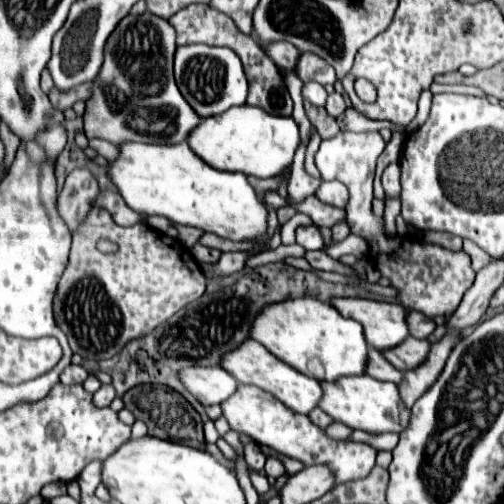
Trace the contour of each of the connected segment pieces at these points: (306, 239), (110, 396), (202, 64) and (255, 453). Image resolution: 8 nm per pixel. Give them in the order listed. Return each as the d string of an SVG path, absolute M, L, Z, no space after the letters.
M316 224L310 226L300 226L296 230L296 242L304 246L306 250L322 250L324 246L324 236Z
M104 384L104 386L100 386L100 390L94 394L94 404L98 406L98 408L106 408L106 406L110 406L110 402L116 398L116 392L112 390L112 386L110 384Z
M206 44L180 46L174 58L174 74L180 94L200 114L200 118L216 116L232 106L246 104L248 84L242 70L240 58L230 48L212 48Z
M246 444L244 446L244 460L250 468L254 470L262 470L264 468L264 462L266 462L266 456L260 452L258 444Z

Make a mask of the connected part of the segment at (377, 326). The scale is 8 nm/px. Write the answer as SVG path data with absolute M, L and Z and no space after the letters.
M336 298L332 304L344 318L360 322L366 342L380 352L396 348L410 336L406 322L408 312L400 304L362 298Z

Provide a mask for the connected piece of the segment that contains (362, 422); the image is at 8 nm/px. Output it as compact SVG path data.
M372 376L338 378L336 382L322 382L322 390L324 398L320 400L320 408L334 420L352 426L354 430L366 430L372 434L402 434L410 426L410 408L400 398L398 386L394 382L380 382Z

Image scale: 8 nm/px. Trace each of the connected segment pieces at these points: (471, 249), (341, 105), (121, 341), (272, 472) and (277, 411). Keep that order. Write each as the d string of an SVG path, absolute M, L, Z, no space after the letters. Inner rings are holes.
M468 240L464 242L464 252L470 256L474 270L480 270L484 264L488 264L492 260L484 250L480 250L474 242L468 242Z
M330 94L330 96L328 96L328 102L326 102L324 108L328 110L330 116L338 118L338 116L346 110L346 102L344 102L344 98L342 98L340 94Z
M92 208L80 226L72 232L72 250L70 262L60 278L56 296L54 296L54 318L60 330L68 336L70 348L74 354L80 354L84 360L106 360L120 354L132 340L148 336L156 326L164 324L178 310L198 300L206 290L206 276L188 252L184 244L176 238L170 238L142 222L134 226L118 226L112 216L102 208ZM100 238L108 238L118 244L118 252L104 254L96 248Z
M268 456L268 462L266 462L264 472L266 472L266 476L272 476L272 478L280 478L282 474L286 474L282 460L276 458L276 456Z
M240 386L240 390L222 404L222 414L236 432L244 432L254 438L254 442L270 446L272 450L302 462L304 466L328 466L334 484L346 484L354 480L366 478L372 468L376 466L376 450L362 442L348 442L348 440L332 440L322 428L310 422L308 416L296 414L280 404L270 392L258 386Z

